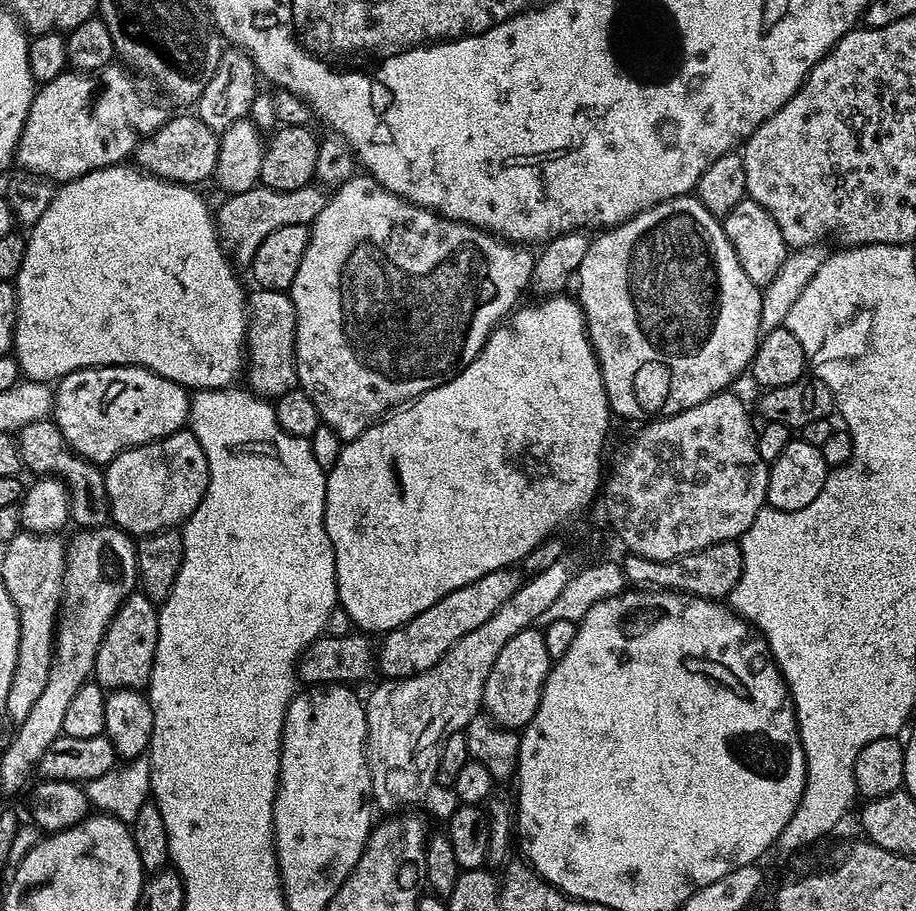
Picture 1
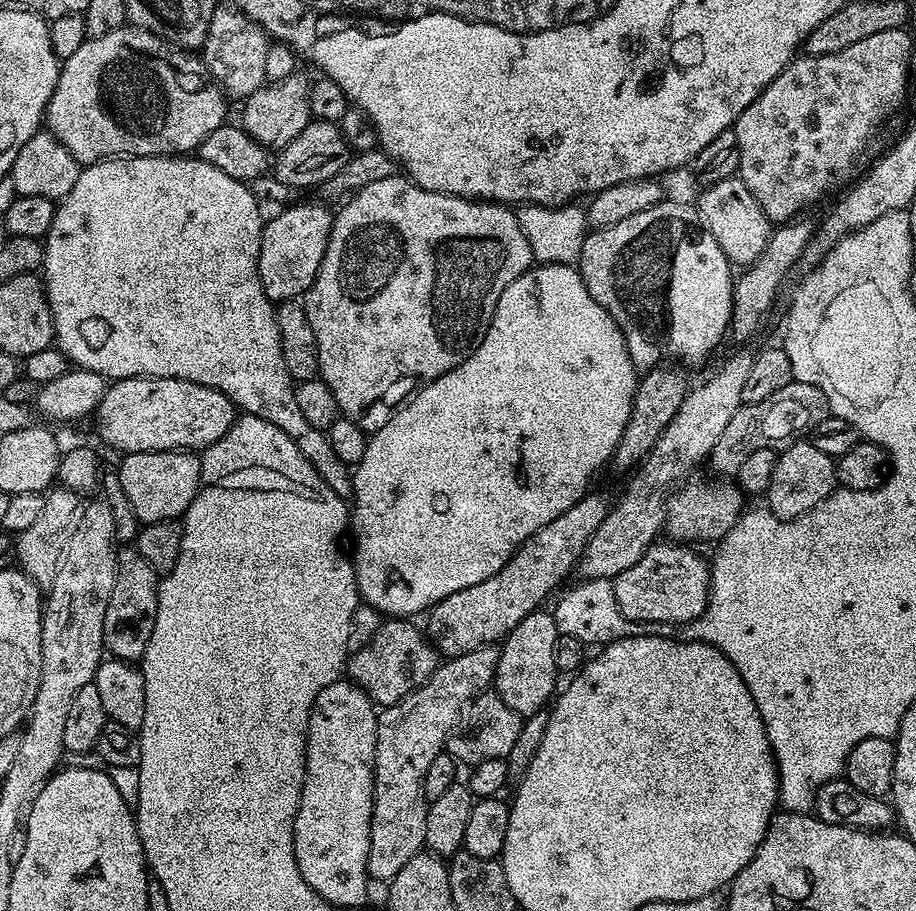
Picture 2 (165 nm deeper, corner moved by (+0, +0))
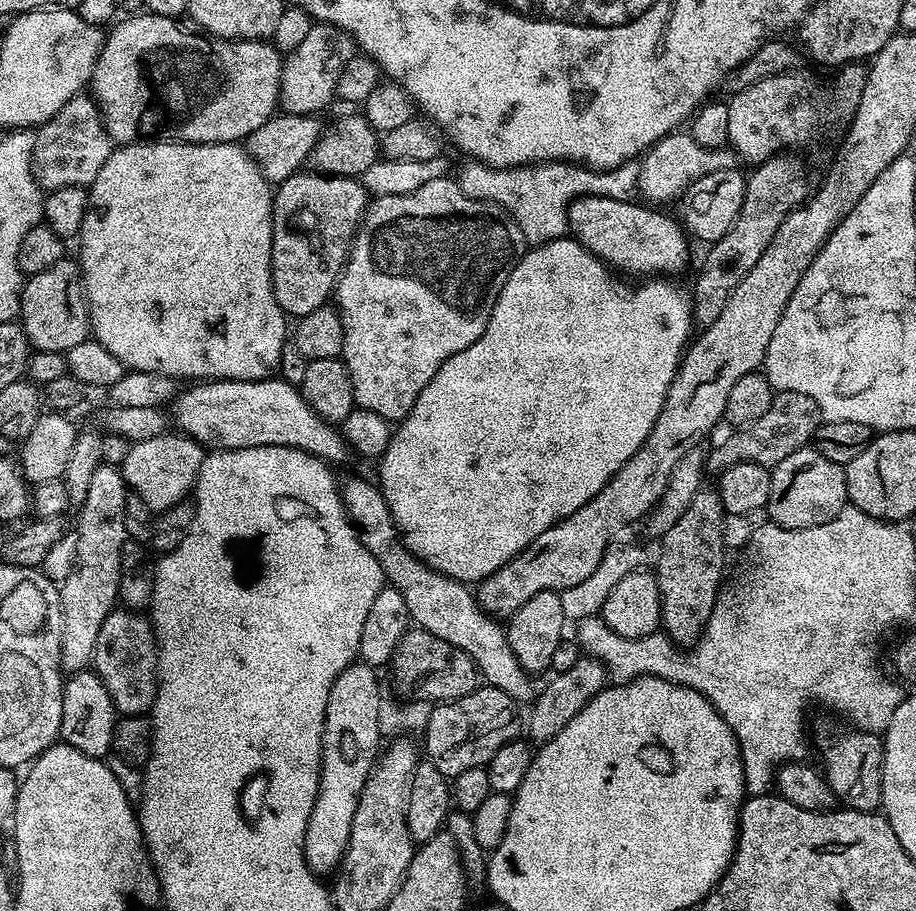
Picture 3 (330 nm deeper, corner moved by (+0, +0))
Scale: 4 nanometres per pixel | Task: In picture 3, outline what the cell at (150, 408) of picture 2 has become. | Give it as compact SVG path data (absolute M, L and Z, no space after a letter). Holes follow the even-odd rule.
M210 380L198 382L171 401L170 416L181 433L208 450L238 450L254 446L290 446L337 466L350 456L341 429L323 420L304 401L295 383L266 380Z

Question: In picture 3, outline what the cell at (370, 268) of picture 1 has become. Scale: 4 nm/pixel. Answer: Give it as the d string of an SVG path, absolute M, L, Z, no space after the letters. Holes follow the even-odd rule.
M445 178L428 182L413 193L375 197L364 210L364 217L356 228L356 237L352 239L352 246L348 249L348 258L344 261L344 269L340 271L334 289L334 304L340 313L340 321L344 327L342 359L350 374L357 405L366 410L374 410L374 414L382 414L382 418L386 418L389 422L406 419L418 394L422 394L426 382L430 382L430 378L438 374L438 366L442 366L446 358L458 354L458 350L466 350L466 346L474 346L474 342L482 338L482 330L486 330L486 322L490 322L494 302L506 278L510 278L510 270L518 263L525 251L524 235L520 233L520 228L513 222L511 216L497 204L487 204L481 200L466 198L466 194L462 194L455 179Z

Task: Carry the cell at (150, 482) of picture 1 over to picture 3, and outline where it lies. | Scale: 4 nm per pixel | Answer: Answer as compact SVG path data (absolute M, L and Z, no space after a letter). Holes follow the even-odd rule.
M187 434L172 435L146 438L146 442L132 444L130 454L126 454L122 465L125 484L156 514L181 503L187 497L184 495L187 492L189 495L195 489L196 479L206 455L202 445Z

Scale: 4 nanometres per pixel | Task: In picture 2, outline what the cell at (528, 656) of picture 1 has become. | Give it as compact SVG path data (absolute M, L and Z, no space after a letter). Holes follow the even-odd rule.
M537 610L522 618L522 622L518 622L518 626L514 626L514 630L499 645L500 657L494 691L502 698L502 702L506 702L506 706L510 706L510 710L514 710L522 718L541 711L557 691L558 673L554 666L554 646L558 635L556 618L551 611L544 611Z

